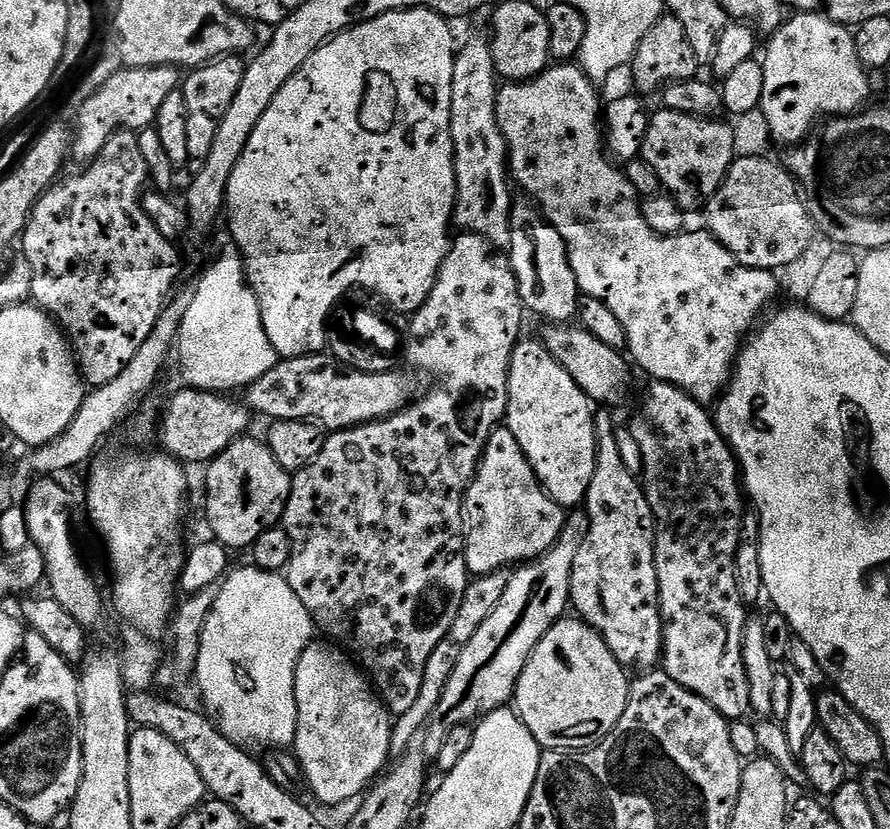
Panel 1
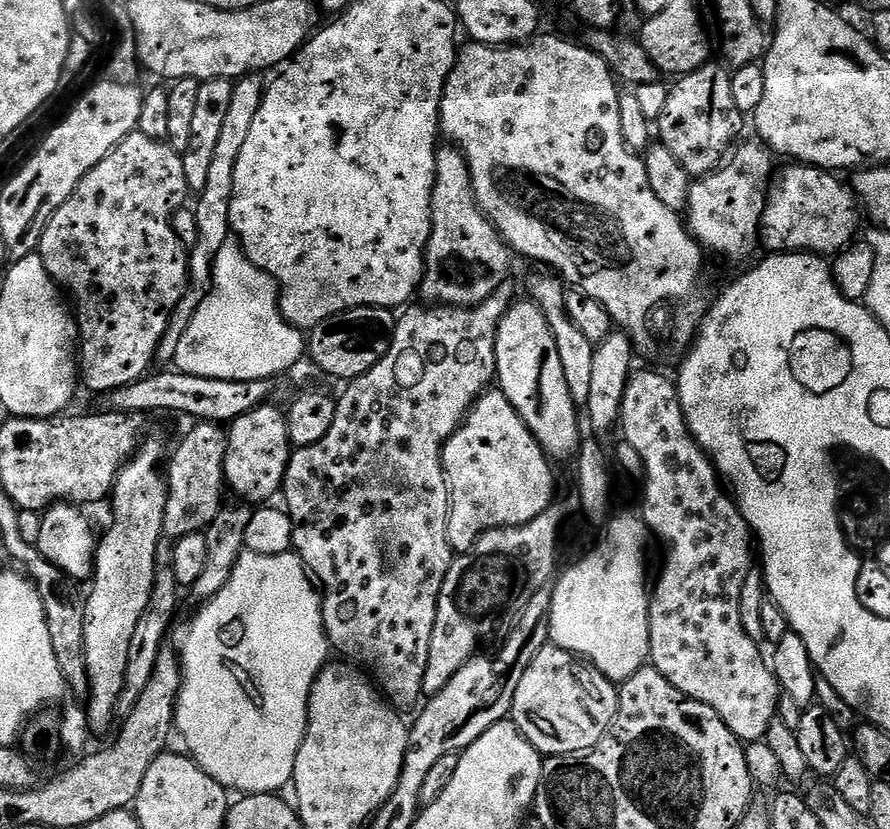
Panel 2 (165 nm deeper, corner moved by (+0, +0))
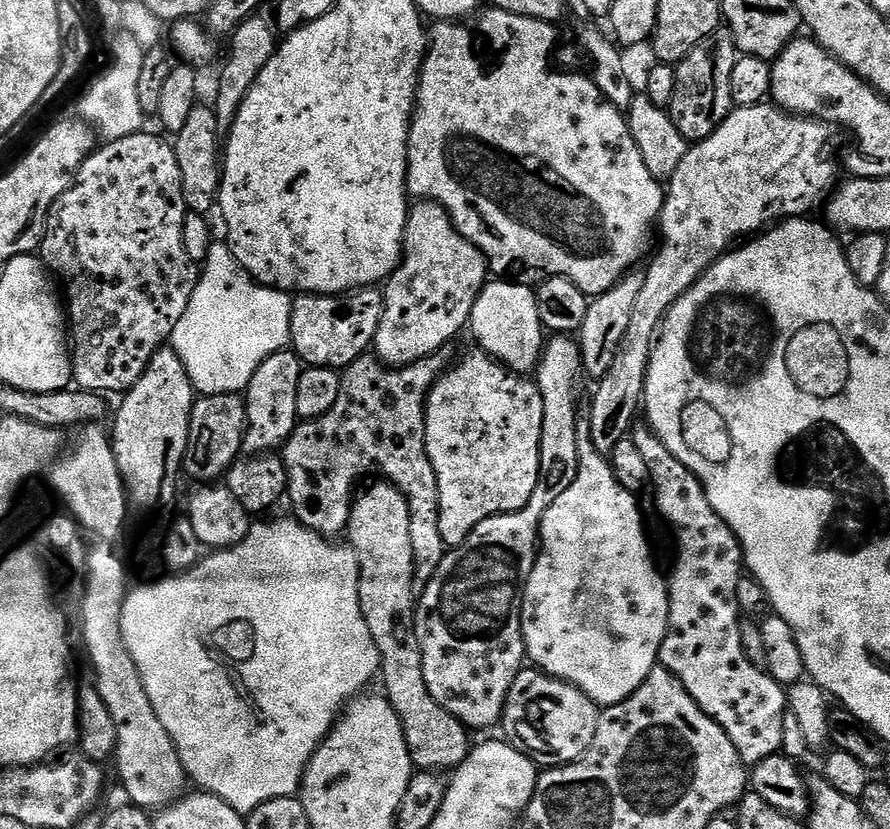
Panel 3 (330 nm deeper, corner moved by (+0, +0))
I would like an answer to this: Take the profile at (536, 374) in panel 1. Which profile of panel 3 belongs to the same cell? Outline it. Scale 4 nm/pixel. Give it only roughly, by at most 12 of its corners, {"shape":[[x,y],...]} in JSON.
{"shape":[[496,278],[470,333],[493,360],[528,374],[544,353],[536,293]]}

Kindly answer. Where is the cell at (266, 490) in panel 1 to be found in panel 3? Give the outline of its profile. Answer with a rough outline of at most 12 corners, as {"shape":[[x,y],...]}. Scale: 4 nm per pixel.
{"shape":[[270,354],[246,389],[243,451],[283,449],[302,361]]}

